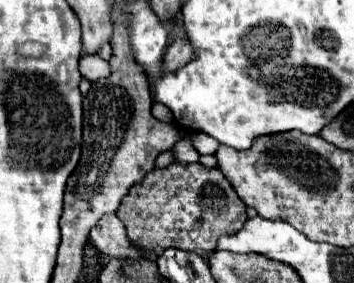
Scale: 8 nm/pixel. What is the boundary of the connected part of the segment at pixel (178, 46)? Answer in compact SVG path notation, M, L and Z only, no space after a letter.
M177 39L165 51L165 57L163 57L165 65L163 65L163 69L165 71L177 71L177 69L185 67L185 63L189 63L191 59L193 59L193 47L189 45L189 41Z

